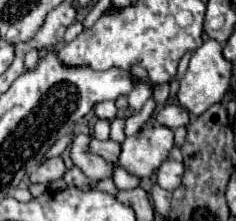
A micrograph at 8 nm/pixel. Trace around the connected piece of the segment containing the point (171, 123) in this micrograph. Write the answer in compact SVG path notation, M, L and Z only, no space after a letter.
M166 103L166 105L162 105L162 107L156 111L156 121L158 121L160 125L170 127L170 129L178 129L178 127L182 127L182 125L188 125L190 115L188 115L188 111L186 111L182 105Z

